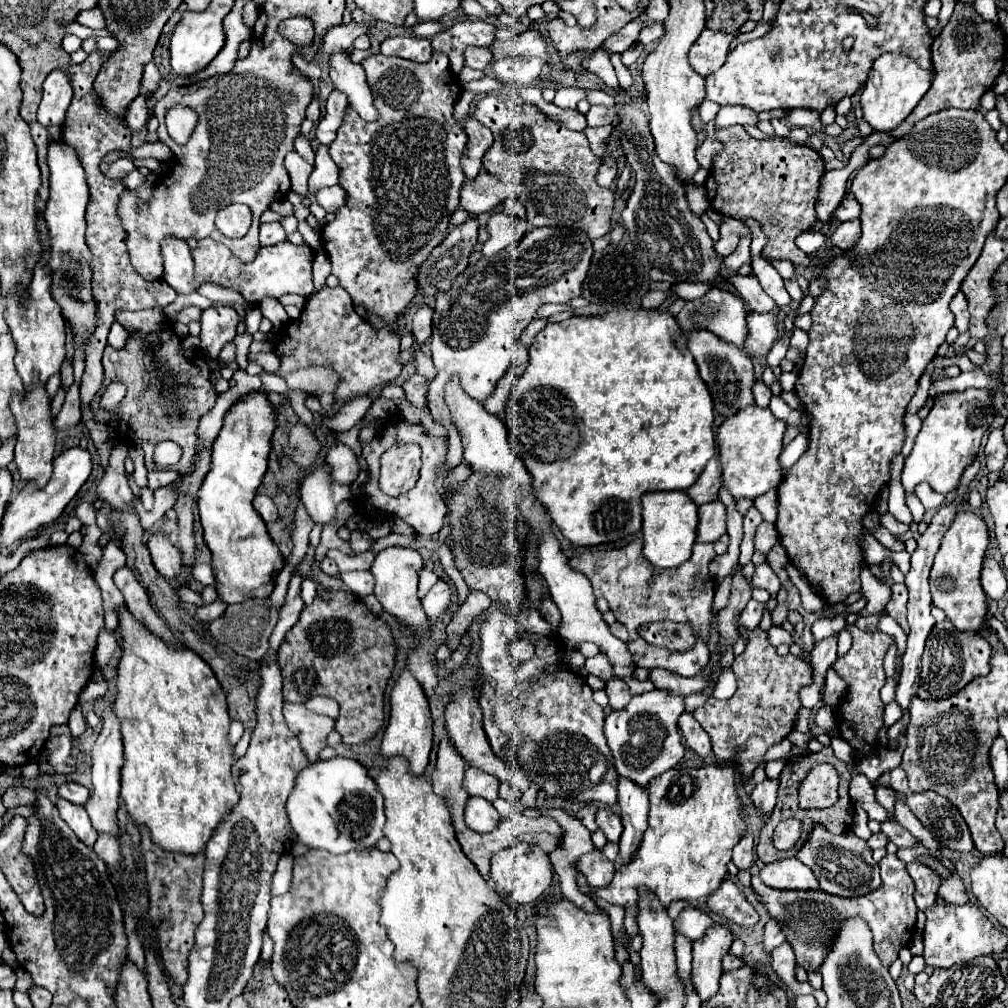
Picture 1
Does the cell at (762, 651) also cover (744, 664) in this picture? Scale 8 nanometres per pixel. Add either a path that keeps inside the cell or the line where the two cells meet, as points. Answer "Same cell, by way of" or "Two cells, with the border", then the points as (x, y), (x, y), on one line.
Same cell, by way of (750, 656)

